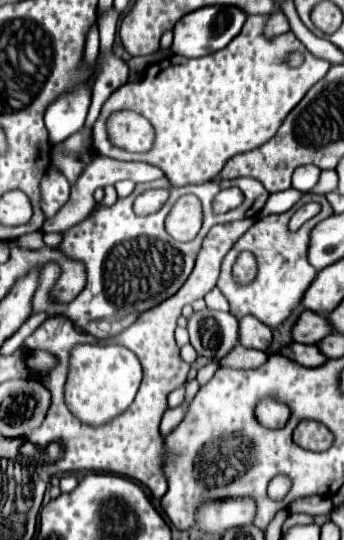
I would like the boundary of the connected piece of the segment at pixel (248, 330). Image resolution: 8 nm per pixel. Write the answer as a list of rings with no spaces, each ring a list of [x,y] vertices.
[[[244,316],[238,320],[238,340],[246,348],[256,348],[256,350],[266,350],[272,340],[272,330],[262,324],[254,316]]]

